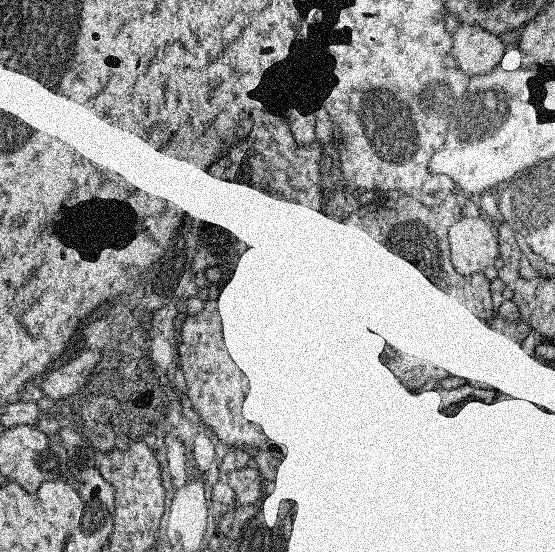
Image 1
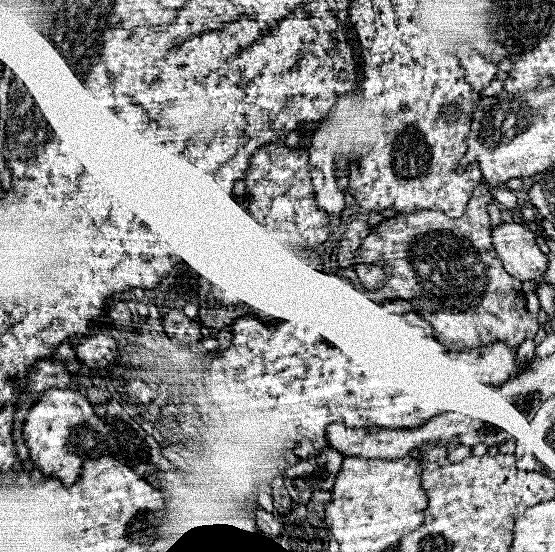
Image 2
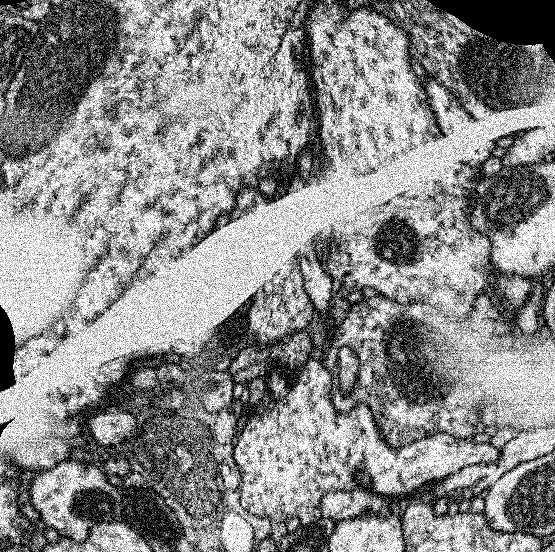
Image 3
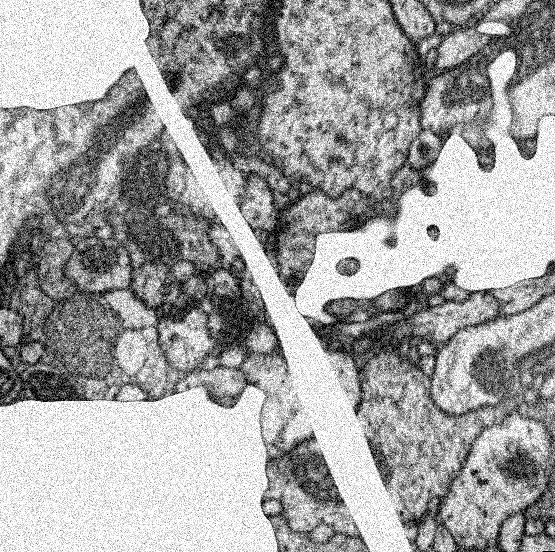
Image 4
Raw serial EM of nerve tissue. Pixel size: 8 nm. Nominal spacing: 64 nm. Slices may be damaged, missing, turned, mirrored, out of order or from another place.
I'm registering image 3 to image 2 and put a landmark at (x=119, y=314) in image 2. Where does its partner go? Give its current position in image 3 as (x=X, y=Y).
(x=150, y=384)

